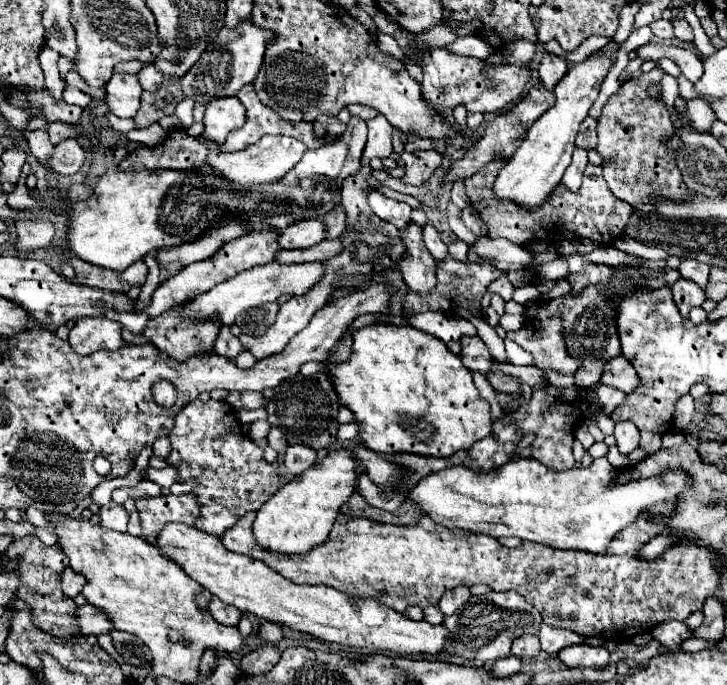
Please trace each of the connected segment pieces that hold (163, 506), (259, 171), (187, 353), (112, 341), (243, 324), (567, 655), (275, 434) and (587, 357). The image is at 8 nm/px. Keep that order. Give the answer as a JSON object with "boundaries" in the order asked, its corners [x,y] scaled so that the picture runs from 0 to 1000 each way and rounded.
{"boundaries":[[[[267,720],[256,723],[217,723],[217,726],[190,726],[187,743],[193,749],[195,784],[215,796],[220,775],[231,764],[267,766],[275,752],[275,734]]],[[[363,197],[355,209],[349,209],[347,215],[338,215],[333,220],[308,223],[303,218],[292,218],[289,226],[286,226],[286,241],[305,261],[311,261],[314,267],[322,267],[322,270],[330,270],[330,273],[369,270],[369,267],[385,264],[388,255],[393,255],[396,250],[402,250],[421,218],[424,215],[415,206],[407,206],[402,200],[391,200],[391,197]]],[[[239,454],[206,466],[198,489],[231,521],[253,530],[261,521],[281,518],[294,504],[300,477],[294,472],[250,472],[239,469]]],[[[107,466],[96,480],[94,498],[110,518],[124,518],[138,509],[162,512],[173,504],[168,495],[168,474],[151,466]]],[[[369,442],[369,445],[358,445],[352,451],[336,454],[333,460],[327,460],[325,474],[333,480],[333,486],[355,492],[355,489],[366,486],[369,477],[377,472],[382,448],[385,448],[382,442]]],[[[784,942],[768,953],[768,959],[779,968],[779,974],[812,974],[831,977],[839,971],[839,950],[834,945],[814,942]]],[[[374,623],[371,626],[371,632],[369,632],[369,650],[374,653],[374,655],[380,655],[385,664],[393,658],[393,638],[388,635],[388,629],[382,629],[382,623]]],[[[806,419],[806,425],[801,425],[795,436],[768,434],[746,445],[732,445],[726,448],[724,460],[729,460],[732,466],[759,466],[759,463],[773,466],[773,477],[776,477],[773,492],[776,492],[779,509],[784,521],[790,521],[798,530],[795,542],[790,545],[790,556],[795,565],[812,565],[823,559],[828,547],[828,533],[853,515],[850,483],[845,477],[845,448],[834,442],[823,419]]]]}

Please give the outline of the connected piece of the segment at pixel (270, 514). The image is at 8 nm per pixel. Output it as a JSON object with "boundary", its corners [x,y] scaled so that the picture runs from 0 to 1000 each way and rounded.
{"boundary":[[[481,655],[457,658],[437,682],[426,682],[421,693],[404,696],[385,711],[355,746],[349,758],[352,793],[380,810],[421,810],[451,787],[470,734],[490,714],[490,673]]]}

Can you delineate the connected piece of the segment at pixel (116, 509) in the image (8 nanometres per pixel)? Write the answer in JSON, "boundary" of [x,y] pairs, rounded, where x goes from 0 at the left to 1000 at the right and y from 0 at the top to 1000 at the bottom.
{"boundary":[[[151,731],[149,737],[143,737],[138,743],[138,766],[160,772],[160,775],[173,775],[173,766],[176,766],[173,743],[160,737],[157,731]]]}

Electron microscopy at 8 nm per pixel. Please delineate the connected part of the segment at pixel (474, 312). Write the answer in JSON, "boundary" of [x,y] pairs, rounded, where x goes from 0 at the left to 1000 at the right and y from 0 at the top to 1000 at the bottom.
{"boundary":[[[613,375],[608,384],[600,384],[600,401],[602,401],[602,416],[589,431],[589,436],[578,436],[567,425],[561,425],[561,431],[558,431],[558,457],[561,460],[569,460],[569,457],[578,457],[578,454],[605,454],[605,457],[613,457],[619,463],[627,460],[627,463],[644,466],[657,480],[660,495],[674,509],[674,518],[682,527],[699,527],[696,524],[696,512],[693,512],[693,498],[666,469],[663,448],[660,448],[660,436],[663,436],[671,413],[680,410],[680,407],[685,407],[688,404],[688,396],[677,384],[663,381],[663,378],[655,381],[655,384],[646,384],[646,381],[624,381],[622,375]]]}

